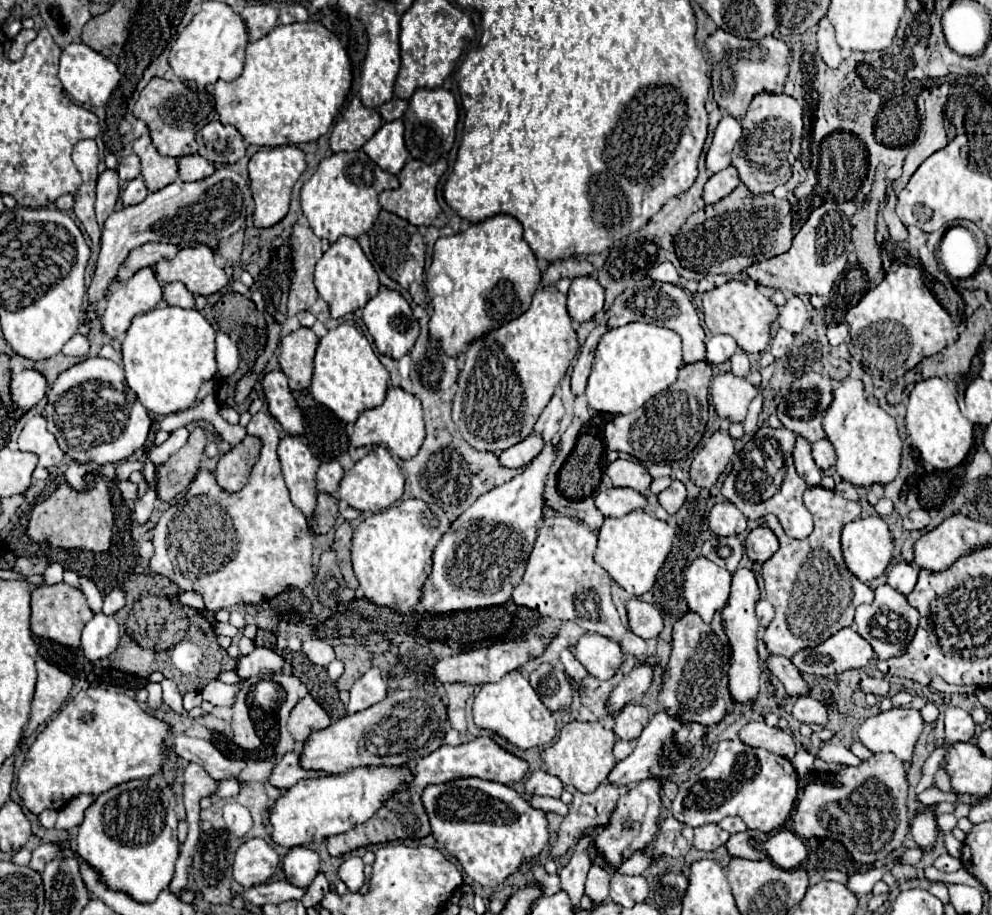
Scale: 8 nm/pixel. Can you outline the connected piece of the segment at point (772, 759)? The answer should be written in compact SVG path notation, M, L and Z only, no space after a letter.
M739 739L721 741L713 761L693 779L679 785L671 811L677 821L691 827L719 823L727 815L741 817L749 829L769 833L781 827L797 799L797 771L785 757L761 747L749 747Z

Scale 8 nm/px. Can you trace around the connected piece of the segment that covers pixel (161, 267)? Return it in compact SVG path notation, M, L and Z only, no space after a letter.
M207 245L181 249L173 259L155 265L159 283L181 281L193 295L213 295L227 285L227 275L215 265L213 249Z

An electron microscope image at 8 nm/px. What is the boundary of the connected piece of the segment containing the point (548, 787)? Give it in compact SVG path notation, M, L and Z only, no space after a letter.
M535 771L529 775L527 783L525 783L525 791L533 797L533 795L545 795L545 797L559 797L563 791L563 783L543 771Z

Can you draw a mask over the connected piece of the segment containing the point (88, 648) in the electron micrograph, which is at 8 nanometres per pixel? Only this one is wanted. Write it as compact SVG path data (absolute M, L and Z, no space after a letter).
M95 613L81 635L81 649L89 661L97 661L113 653L119 645L119 625L113 617Z

